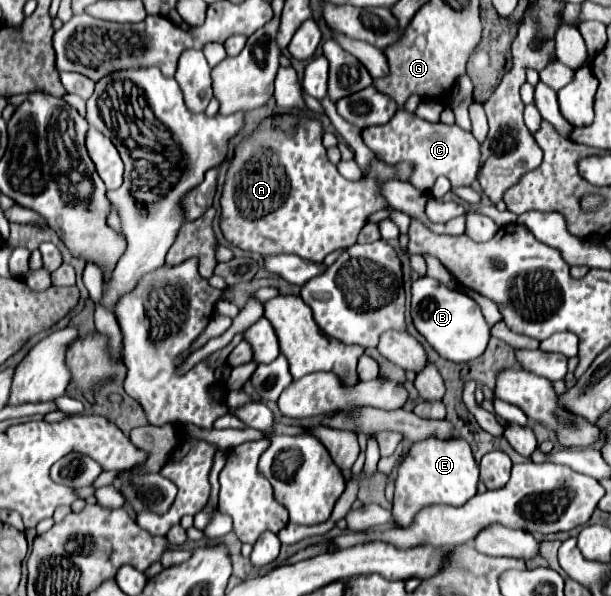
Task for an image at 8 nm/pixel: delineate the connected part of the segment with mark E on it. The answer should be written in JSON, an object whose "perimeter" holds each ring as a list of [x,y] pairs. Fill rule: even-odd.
{"perimeter":[[[428,438],[424,442],[416,442],[398,468],[394,492],[396,522],[400,526],[410,526],[422,508],[436,504],[460,506],[468,502],[472,496],[476,496],[476,492],[478,492],[478,464],[466,440],[454,438],[452,442],[440,442],[438,438]]]}

